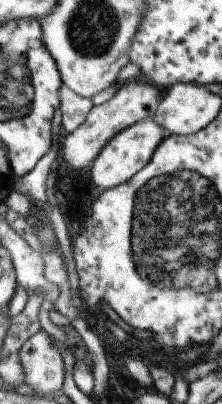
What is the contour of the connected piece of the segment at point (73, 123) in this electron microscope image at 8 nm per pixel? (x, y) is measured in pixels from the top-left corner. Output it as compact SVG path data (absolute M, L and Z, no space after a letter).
M66 83L62 85L61 108L63 114L64 134L73 133L88 120L89 112L94 107L92 98L83 97L75 90L72 90Z

